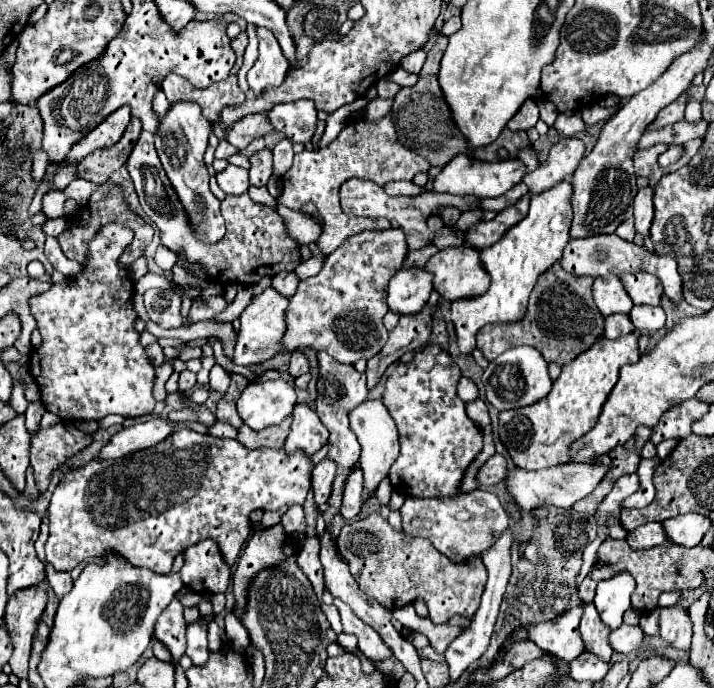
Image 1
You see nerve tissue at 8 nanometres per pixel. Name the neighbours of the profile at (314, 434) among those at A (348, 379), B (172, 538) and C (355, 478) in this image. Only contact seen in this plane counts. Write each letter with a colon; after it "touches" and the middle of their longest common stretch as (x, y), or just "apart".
A: touches (321, 421)
B: touches (296, 450)
C: apart

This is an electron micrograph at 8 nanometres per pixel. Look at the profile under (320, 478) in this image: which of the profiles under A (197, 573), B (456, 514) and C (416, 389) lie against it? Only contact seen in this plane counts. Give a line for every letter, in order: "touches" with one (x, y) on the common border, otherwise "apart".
A: apart
B: apart
C: apart

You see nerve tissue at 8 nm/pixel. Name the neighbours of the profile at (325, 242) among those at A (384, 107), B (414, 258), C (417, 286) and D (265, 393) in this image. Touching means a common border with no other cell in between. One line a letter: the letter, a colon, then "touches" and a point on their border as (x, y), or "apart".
A: touches (376, 120)
B: apart
C: apart
D: apart

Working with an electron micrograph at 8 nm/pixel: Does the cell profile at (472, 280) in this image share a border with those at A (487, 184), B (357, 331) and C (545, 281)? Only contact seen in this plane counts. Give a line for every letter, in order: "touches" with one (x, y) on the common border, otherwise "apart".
A: apart
B: apart
C: apart

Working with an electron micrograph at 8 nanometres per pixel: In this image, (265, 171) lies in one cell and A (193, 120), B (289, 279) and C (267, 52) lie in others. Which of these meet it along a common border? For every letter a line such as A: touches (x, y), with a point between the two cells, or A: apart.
A: apart
B: apart
C: apart

